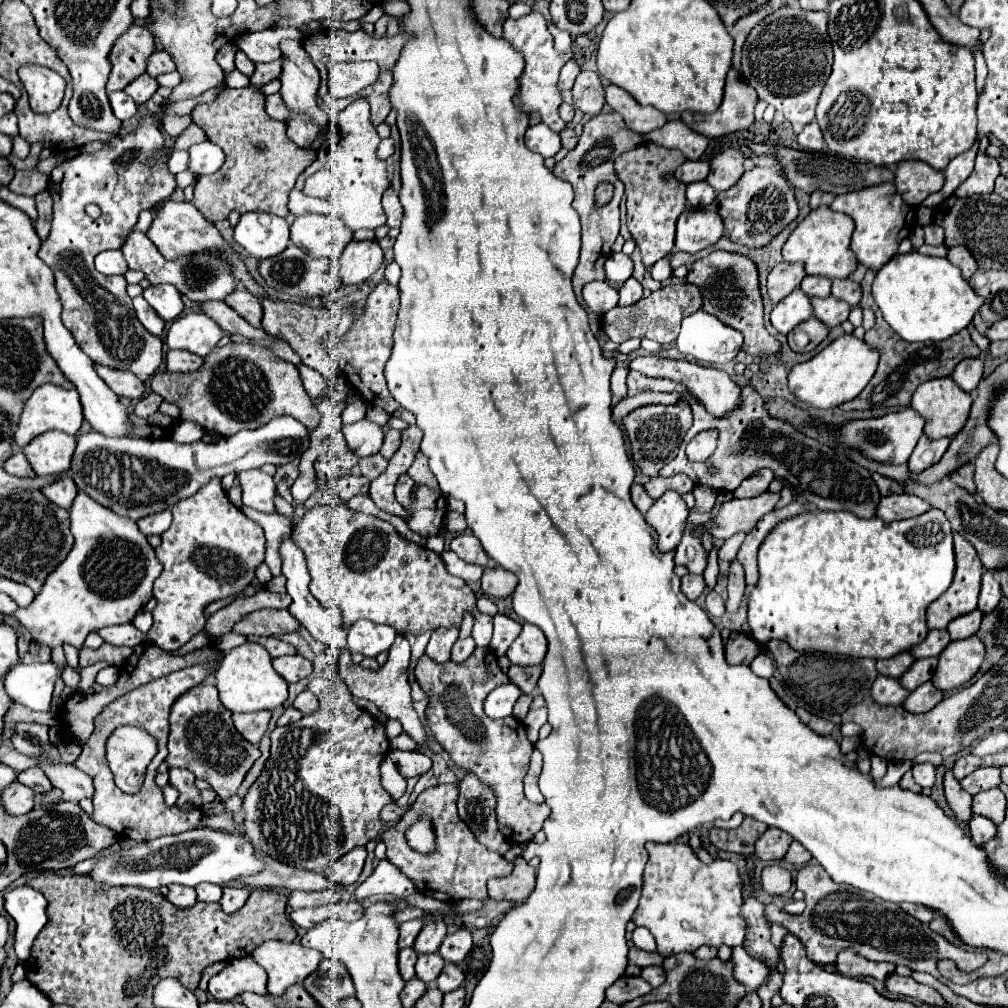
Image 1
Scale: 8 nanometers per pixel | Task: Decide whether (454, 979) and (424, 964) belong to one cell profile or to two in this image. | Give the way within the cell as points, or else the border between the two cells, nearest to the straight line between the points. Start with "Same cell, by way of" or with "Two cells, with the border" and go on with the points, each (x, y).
Two cells, with the border (435, 985), (437, 978), (441, 975), (441, 972), (443, 971), (444, 965), (446, 963)

